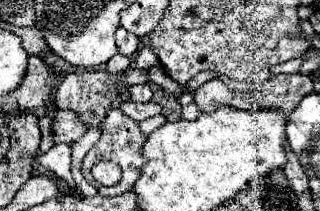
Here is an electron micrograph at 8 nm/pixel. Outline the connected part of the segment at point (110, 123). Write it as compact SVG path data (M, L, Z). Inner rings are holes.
M113 107L113 109L107 113L107 117L103 119L101 139L89 149L89 153L85 155L85 159L83 159L83 163L81 163L81 173L83 173L83 177L99 191L99 195L115 195L115 193L131 191L133 185L135 185L135 181L141 177L143 165L147 163L147 159L145 159L143 153L141 153L145 139L147 139L147 137L141 133L139 123L137 123L137 121L131 121L129 117L125 117L123 113L119 113L119 109ZM97 161L111 161L111 163L117 163L117 165L123 169L123 177L121 177L121 181L119 181L115 187L103 187L101 183L97 183L97 181L91 177L91 167L93 167Z

